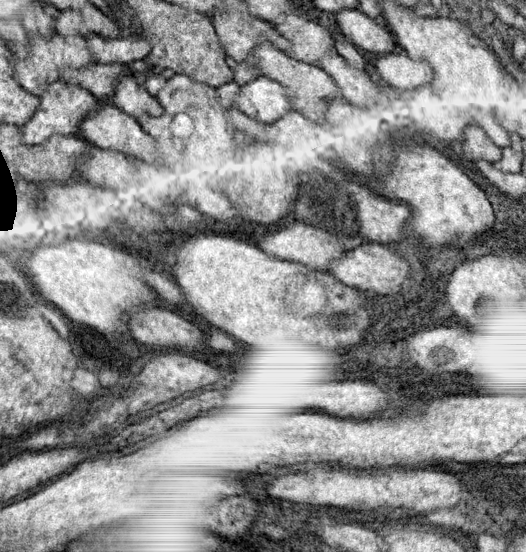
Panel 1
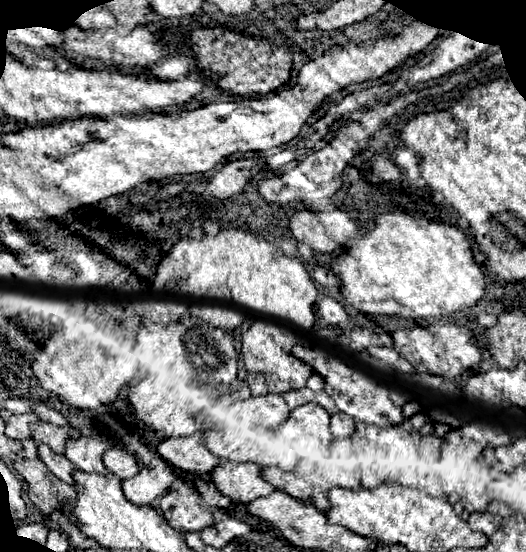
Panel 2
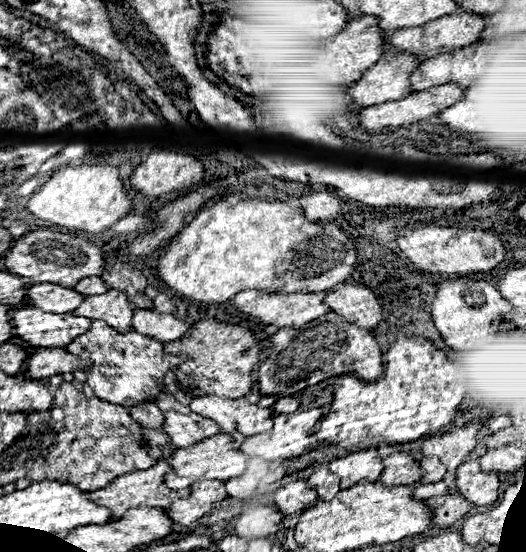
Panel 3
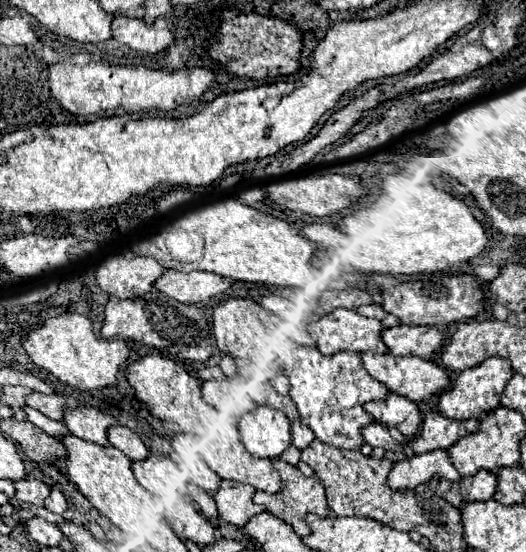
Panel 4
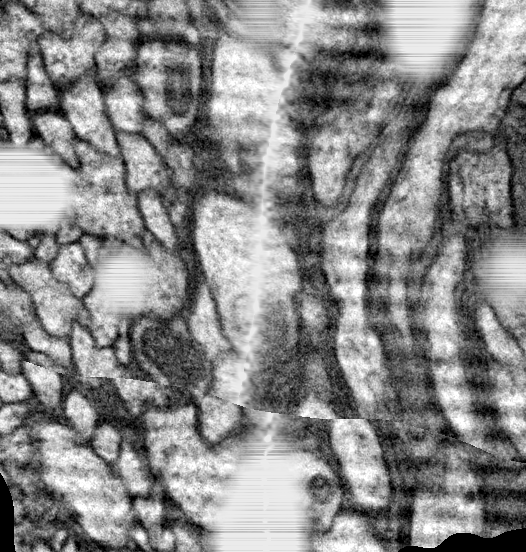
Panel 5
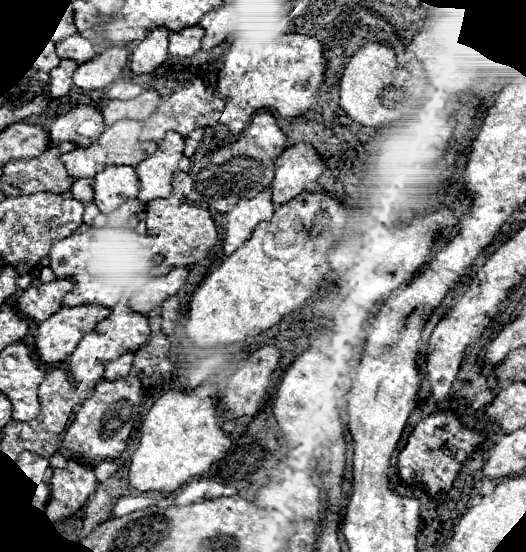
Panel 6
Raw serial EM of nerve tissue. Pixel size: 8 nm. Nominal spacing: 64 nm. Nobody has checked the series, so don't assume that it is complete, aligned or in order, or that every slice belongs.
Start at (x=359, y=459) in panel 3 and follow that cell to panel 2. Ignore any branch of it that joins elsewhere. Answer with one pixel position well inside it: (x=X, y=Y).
(x=87, y=455)

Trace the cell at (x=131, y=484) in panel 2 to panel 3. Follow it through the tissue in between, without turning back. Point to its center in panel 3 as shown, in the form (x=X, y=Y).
(x=294, y=496)

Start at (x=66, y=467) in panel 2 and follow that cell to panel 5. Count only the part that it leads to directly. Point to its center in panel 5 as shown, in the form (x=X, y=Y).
(x=140, y=537)

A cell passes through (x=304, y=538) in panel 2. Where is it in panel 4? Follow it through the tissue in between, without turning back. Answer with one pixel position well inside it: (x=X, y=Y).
(x=279, y=542)

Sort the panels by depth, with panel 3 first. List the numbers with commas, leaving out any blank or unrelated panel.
3, 5, 6, 1, 4, 2

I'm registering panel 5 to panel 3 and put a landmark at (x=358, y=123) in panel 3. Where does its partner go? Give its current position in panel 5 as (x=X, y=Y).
(x=469, y=293)

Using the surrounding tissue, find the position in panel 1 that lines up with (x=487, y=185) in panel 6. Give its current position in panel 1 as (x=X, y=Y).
(x=463, y=422)

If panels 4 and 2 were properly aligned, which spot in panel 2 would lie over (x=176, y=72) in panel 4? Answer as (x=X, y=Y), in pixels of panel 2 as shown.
(x=173, y=82)

